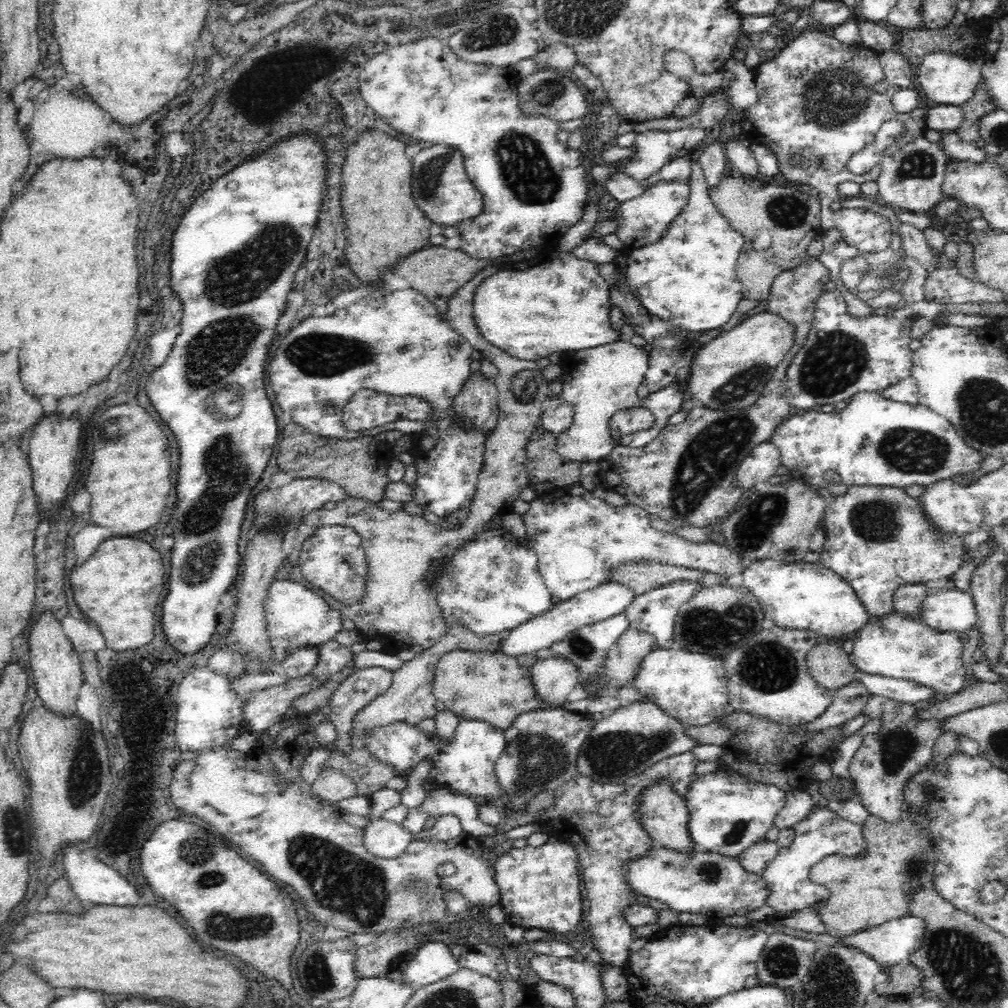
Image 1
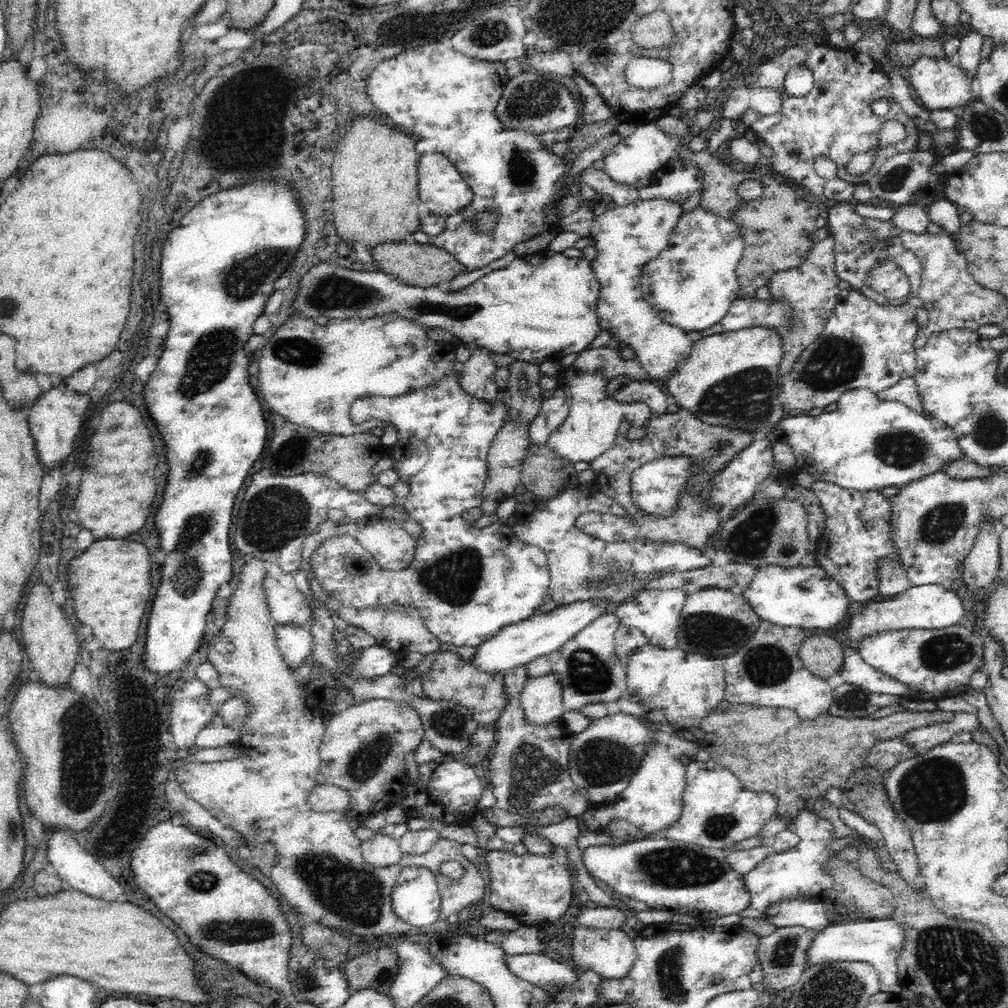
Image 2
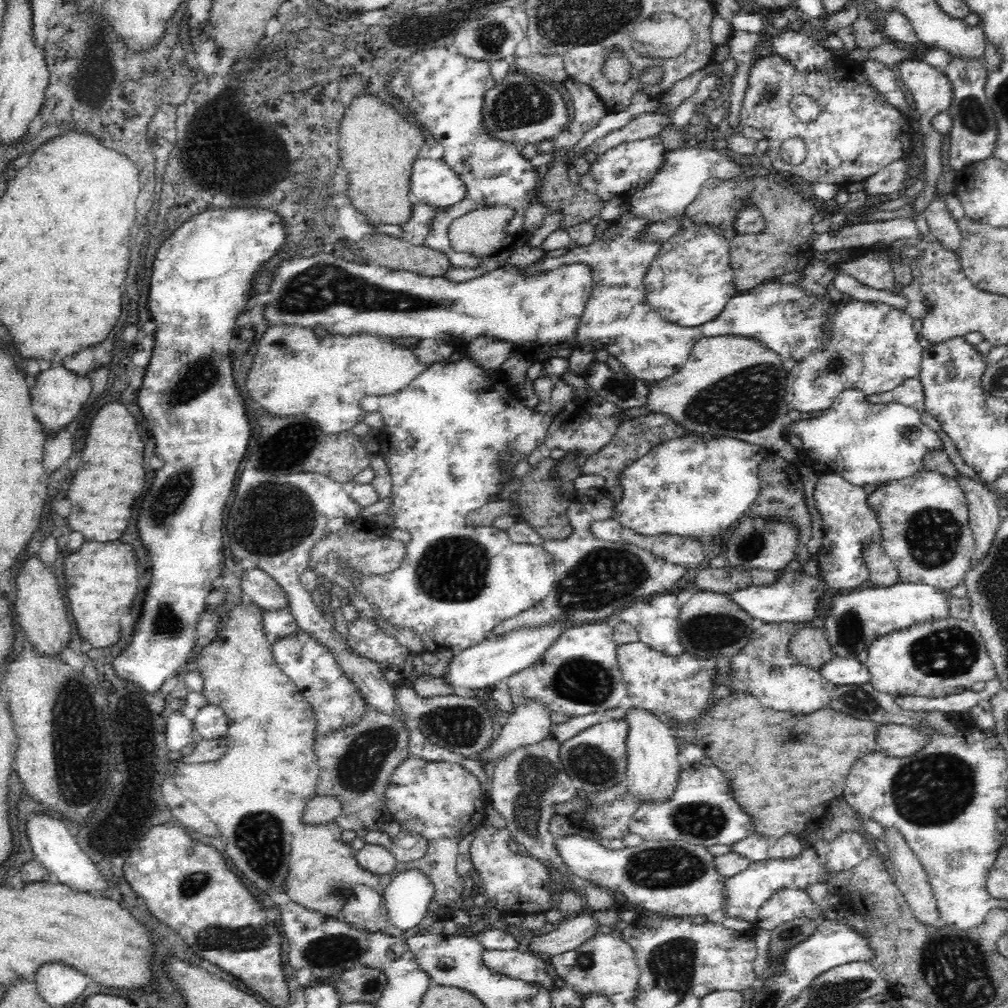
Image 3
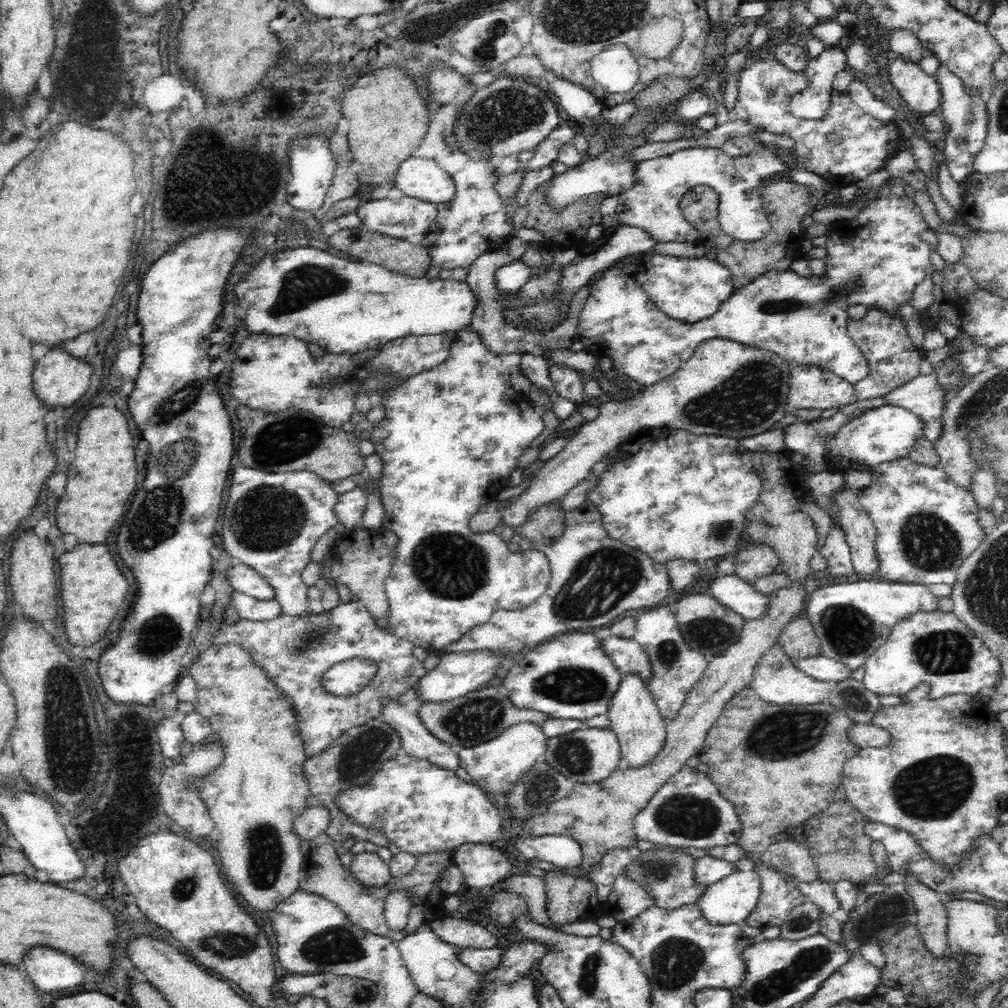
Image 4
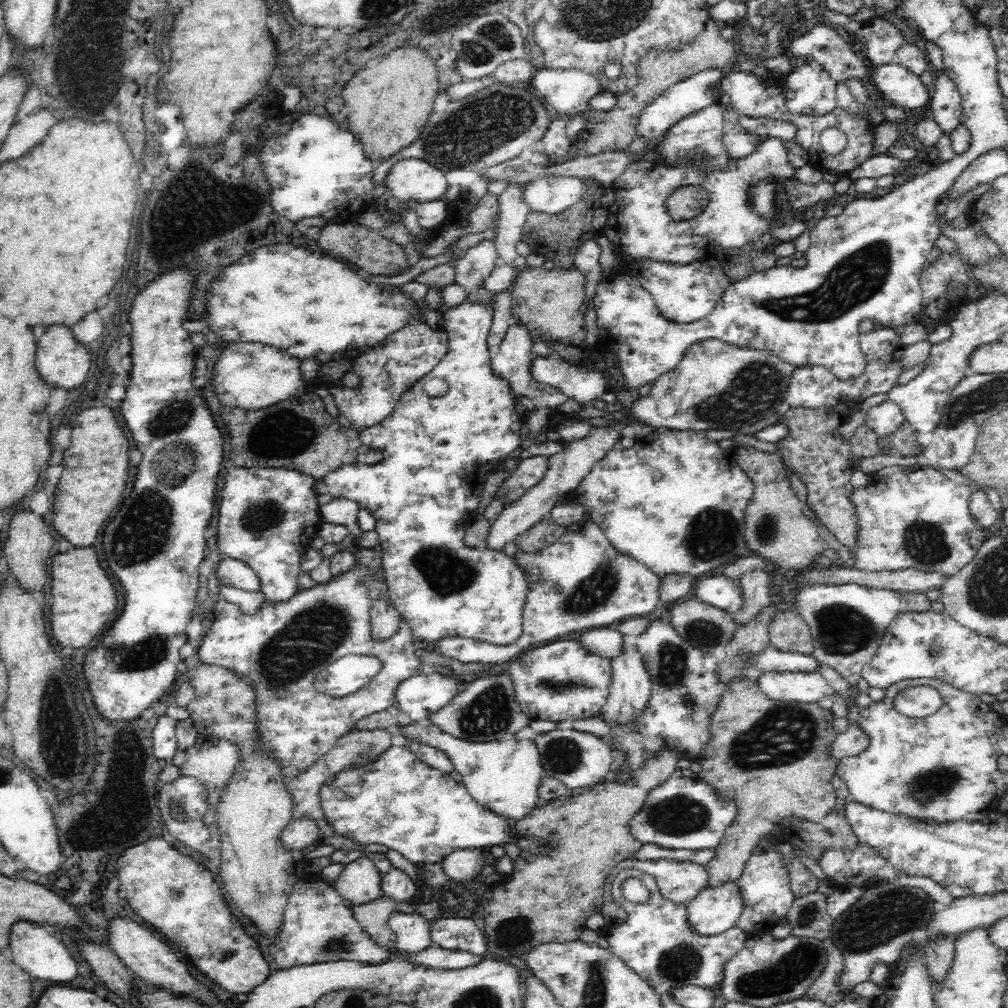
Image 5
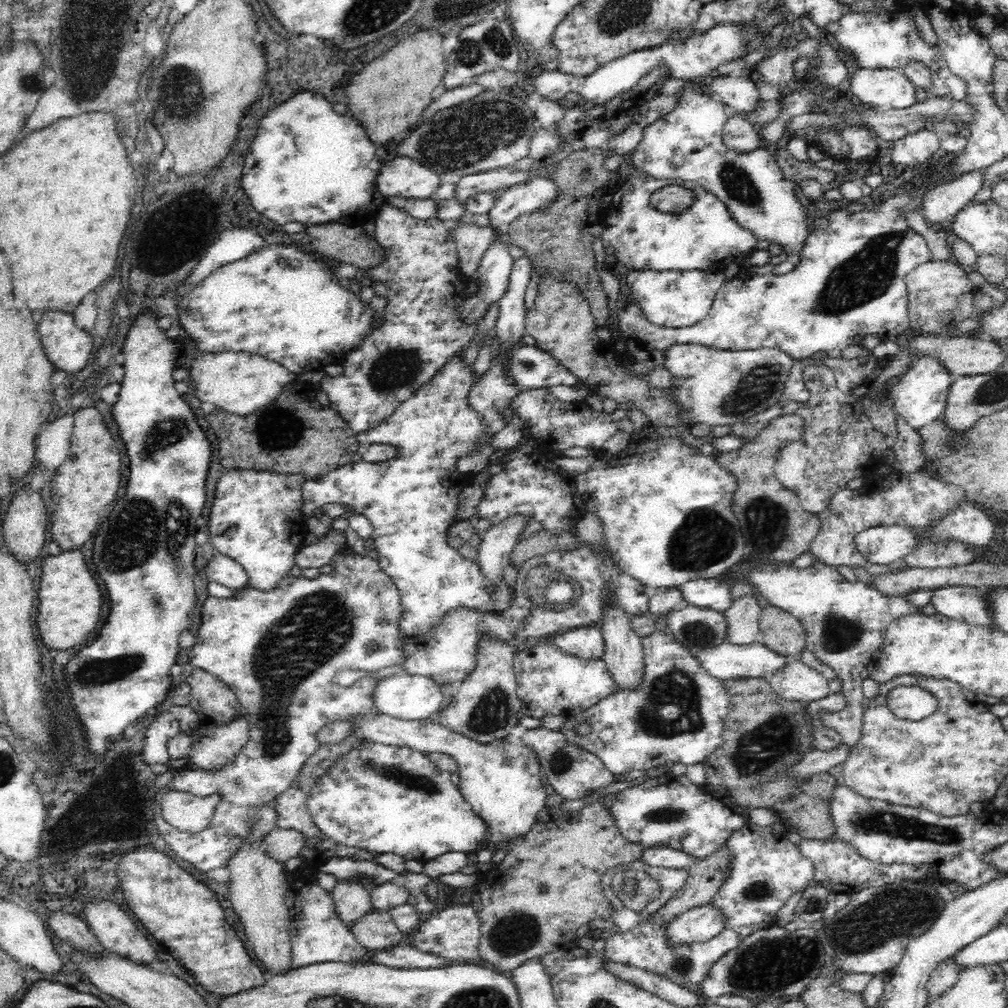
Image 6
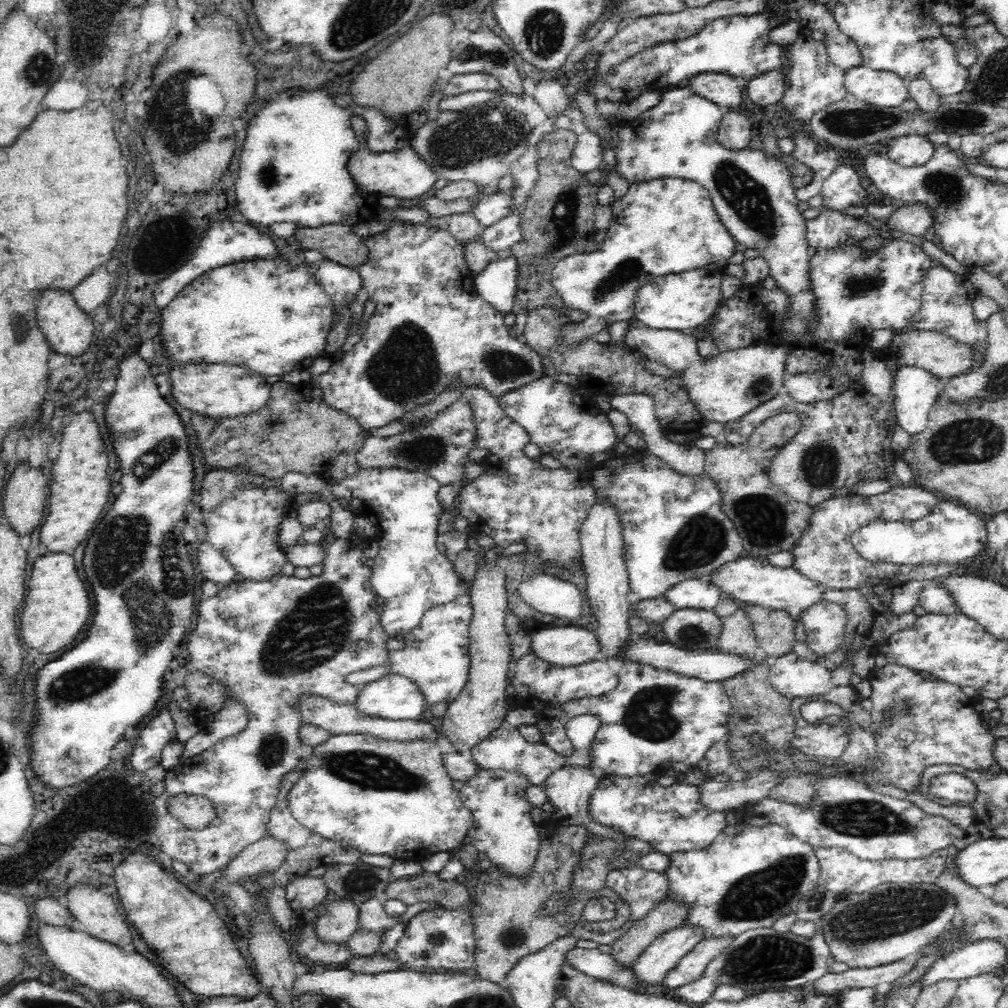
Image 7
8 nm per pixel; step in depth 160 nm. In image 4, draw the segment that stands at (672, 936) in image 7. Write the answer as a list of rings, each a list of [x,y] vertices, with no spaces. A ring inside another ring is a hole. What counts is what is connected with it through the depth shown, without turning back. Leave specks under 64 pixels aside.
[[[738,868],[731,876],[708,885],[698,905],[712,923],[741,925],[756,908],[760,894],[761,873],[754,868]]]

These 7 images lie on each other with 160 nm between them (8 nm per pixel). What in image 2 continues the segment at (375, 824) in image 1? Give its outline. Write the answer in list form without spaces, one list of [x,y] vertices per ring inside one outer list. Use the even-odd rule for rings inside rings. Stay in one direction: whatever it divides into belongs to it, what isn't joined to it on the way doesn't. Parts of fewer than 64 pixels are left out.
[[[380,830],[361,842],[361,853],[366,862],[376,866],[396,864],[404,855],[398,839]]]

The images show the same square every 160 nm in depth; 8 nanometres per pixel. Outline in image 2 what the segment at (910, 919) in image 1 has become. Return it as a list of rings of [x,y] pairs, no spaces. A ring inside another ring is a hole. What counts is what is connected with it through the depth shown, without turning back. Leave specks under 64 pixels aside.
[[[894,918],[832,923],[822,932],[816,933],[814,942],[808,950],[808,965],[835,960],[867,962],[879,974],[881,990],[888,994],[897,994],[904,989],[898,976],[898,960],[904,950],[904,942],[906,942],[906,926]]]

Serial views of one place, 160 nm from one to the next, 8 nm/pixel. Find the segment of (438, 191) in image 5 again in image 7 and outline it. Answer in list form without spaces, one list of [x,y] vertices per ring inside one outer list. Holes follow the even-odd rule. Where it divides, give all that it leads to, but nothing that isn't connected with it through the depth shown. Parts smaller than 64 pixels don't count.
[[[405,142],[394,152],[374,153],[365,146],[356,156],[352,156],[348,170],[360,188],[378,196],[394,196],[396,198],[418,198],[432,190],[437,181],[437,174],[424,162]]]

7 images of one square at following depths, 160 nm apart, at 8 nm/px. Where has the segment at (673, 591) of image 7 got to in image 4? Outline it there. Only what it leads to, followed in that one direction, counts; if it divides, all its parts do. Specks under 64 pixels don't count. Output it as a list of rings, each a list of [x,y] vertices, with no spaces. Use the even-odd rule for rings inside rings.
[[[736,574],[720,576],[716,582],[705,585],[720,603],[747,620],[762,620],[768,612],[769,595],[758,592]]]

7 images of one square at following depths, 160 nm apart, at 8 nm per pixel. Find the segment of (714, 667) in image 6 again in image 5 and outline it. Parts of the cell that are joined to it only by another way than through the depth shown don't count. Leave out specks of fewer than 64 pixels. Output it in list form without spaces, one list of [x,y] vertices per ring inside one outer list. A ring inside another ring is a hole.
[[[766,648],[760,656],[756,656],[752,666],[756,675],[762,671],[780,671],[795,673],[820,673],[820,661],[812,654],[800,654],[799,652],[780,652],[774,648]]]

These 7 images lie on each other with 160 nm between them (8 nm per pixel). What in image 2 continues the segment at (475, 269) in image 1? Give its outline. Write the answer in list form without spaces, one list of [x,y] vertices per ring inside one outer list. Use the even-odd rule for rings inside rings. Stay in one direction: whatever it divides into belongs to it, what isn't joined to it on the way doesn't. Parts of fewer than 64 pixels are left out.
[[[410,240],[380,244],[371,251],[371,254],[378,269],[410,287],[426,289],[442,286],[446,288],[450,281],[466,272],[464,264],[461,264],[450,252],[430,243],[422,244]]]

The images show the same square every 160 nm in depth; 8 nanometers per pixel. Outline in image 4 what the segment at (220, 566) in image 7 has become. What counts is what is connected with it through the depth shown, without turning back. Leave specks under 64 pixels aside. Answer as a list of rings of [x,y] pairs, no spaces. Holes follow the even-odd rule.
[[[245,564],[230,566],[228,568],[228,581],[235,591],[262,602],[275,599],[274,589],[268,584],[268,581],[258,571]]]

